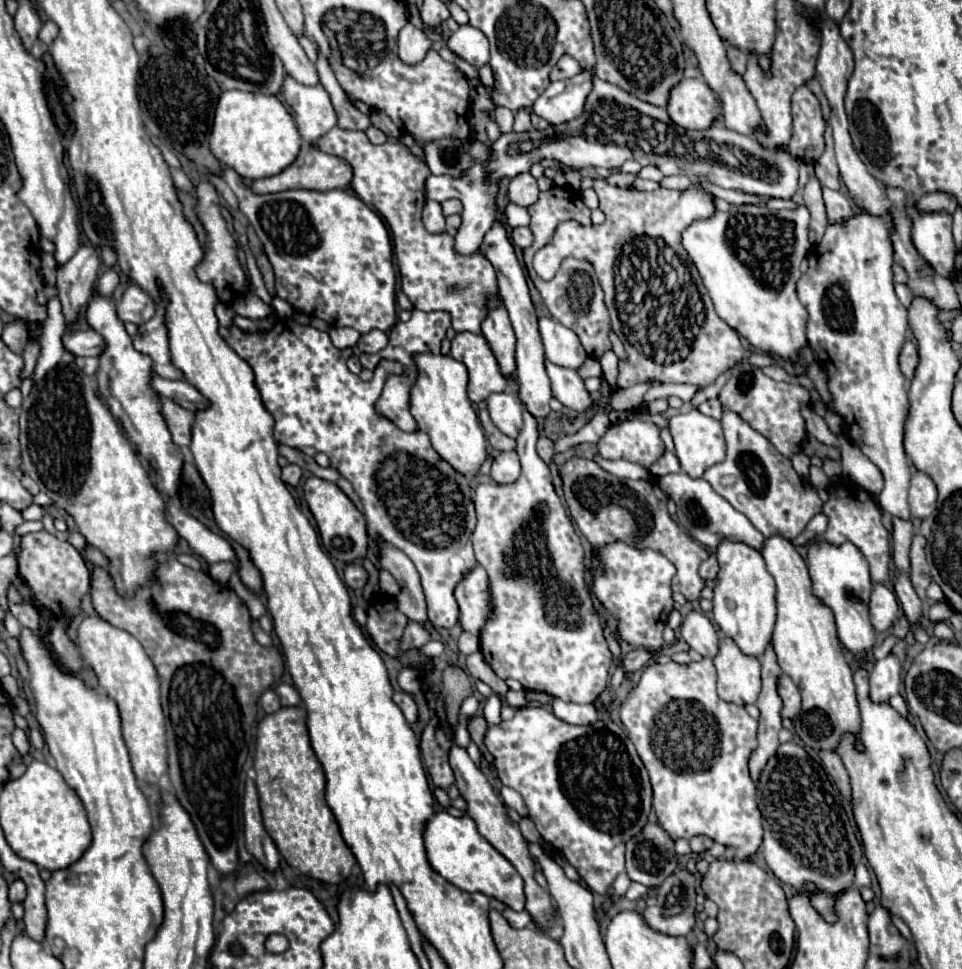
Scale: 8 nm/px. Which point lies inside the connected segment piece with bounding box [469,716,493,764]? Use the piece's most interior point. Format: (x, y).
(477, 726)

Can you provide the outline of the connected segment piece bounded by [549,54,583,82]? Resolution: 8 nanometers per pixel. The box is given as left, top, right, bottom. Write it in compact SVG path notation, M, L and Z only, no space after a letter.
M563 54L563 58L559 58L559 62L553 66L549 78L551 78L551 82L555 82L555 80L565 80L565 78L571 78L571 76L579 74L581 70L583 70L583 68L579 66L579 62L577 62L573 56Z

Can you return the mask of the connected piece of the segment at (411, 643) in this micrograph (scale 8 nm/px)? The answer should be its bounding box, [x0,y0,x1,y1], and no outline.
[401,622,431,650]

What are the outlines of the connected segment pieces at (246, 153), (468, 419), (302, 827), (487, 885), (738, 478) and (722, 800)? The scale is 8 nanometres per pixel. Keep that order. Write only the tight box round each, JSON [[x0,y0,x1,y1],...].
[[211,90,301,180],[411,354,487,476],[255,706,355,884],[425,812,525,912],[703,410,821,540],[619,658,763,858]]

